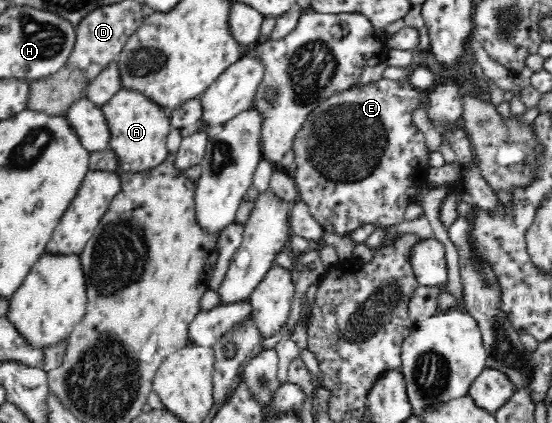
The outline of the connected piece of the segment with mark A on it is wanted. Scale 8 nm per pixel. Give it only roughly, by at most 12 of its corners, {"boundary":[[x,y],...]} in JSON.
{"boundary":[[123,87],[102,104],[117,173],[169,154],[170,112]]}

